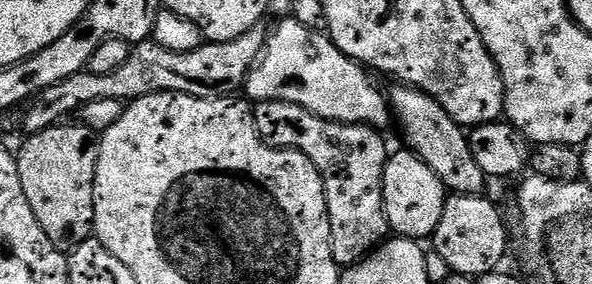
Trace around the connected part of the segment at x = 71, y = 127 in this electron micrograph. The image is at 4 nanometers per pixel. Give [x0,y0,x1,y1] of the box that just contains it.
[16,120,92,243]

